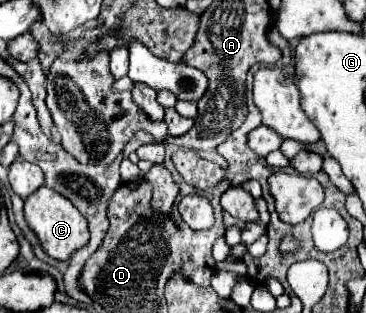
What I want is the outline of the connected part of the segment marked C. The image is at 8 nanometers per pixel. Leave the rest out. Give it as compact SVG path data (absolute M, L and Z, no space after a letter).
M42 186L26 198L24 216L30 228L38 234L38 240L46 254L56 260L68 260L72 252L88 242L88 222L84 222L84 216L76 210L76 206L72 206L72 202L68 202L68 198L56 190L50 190L48 186Z

